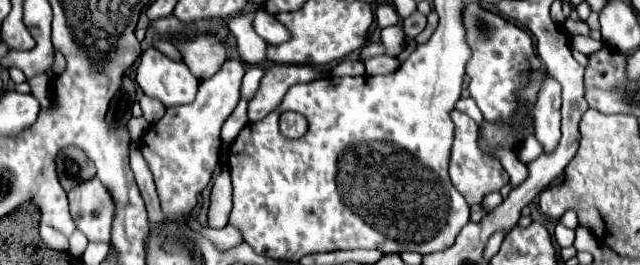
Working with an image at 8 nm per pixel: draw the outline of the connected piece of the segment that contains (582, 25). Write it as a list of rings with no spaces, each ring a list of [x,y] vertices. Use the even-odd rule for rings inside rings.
[[[568,18],[565,21],[564,26],[565,26],[566,31],[573,36],[576,36],[576,35],[589,36],[590,34],[590,28],[588,24],[584,21],[580,21],[580,20],[575,21]]]

